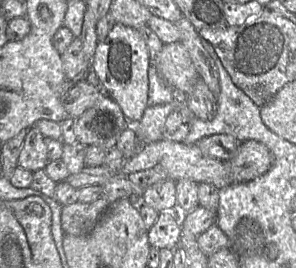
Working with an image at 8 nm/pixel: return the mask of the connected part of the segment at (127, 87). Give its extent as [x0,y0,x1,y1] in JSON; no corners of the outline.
[91,24,150,122]

